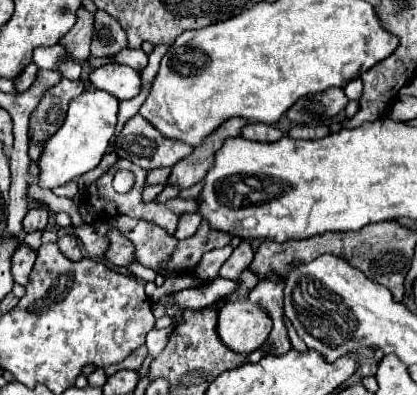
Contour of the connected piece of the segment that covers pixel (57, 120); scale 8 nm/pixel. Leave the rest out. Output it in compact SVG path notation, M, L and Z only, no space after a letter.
M61 79L55 87L51 87L45 93L37 109L31 113L29 153L33 161L39 159L49 137L63 125L69 101L81 93L83 93L83 83L71 79Z

